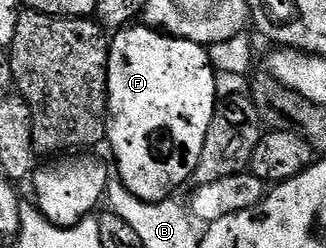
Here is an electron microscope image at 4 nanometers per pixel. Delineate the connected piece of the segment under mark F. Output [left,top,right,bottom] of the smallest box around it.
[106,23,218,202]

